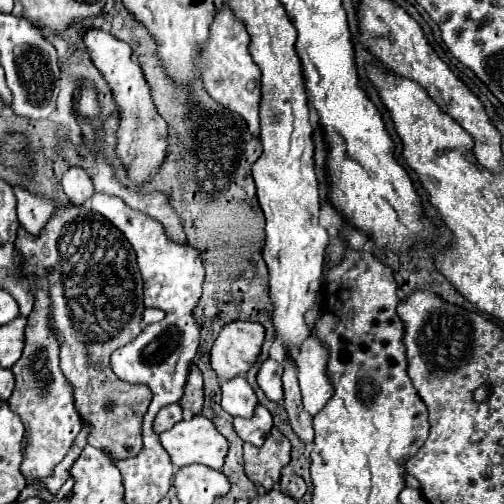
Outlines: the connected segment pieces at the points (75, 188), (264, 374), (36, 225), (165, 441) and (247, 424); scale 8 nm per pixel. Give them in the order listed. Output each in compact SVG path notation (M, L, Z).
M72 166L70 170L64 172L62 188L64 188L64 194L68 196L68 200L76 206L86 204L94 194L94 184L92 184L88 172L80 166Z
M268 358L260 364L258 376L256 376L262 392L274 402L282 400L282 372L284 372L284 368L276 360Z
M14 188L14 194L18 198L18 220L20 220L20 224L24 226L24 230L28 234L40 236L40 232L44 230L44 226L48 224L52 212L54 212L52 200L32 196L22 188Z
M196 414L190 420L180 420L160 434L160 442L176 468L198 462L220 470L228 452L226 438L202 414Z
M262 404L256 406L252 418L240 418L240 416L234 418L234 430L238 432L238 436L254 446L264 444L270 428L272 428L272 416Z

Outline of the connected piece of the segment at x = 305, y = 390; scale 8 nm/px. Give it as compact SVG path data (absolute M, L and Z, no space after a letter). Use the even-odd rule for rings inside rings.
M308 336L308 340L302 344L300 354L296 356L302 406L310 416L316 416L332 396L332 386L326 376L326 358L328 358L326 354L328 352L324 344Z

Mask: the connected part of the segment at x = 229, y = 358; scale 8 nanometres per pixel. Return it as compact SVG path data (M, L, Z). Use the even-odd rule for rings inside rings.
M228 322L210 350L210 364L218 378L246 374L256 362L264 342L264 326L258 322Z

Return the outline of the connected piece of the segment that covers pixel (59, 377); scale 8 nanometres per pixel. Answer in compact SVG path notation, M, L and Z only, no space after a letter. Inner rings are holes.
M44 278L32 280L36 290L36 302L34 310L28 316L28 324L24 330L24 350L20 356L20 362L12 366L16 386L8 400L12 412L16 412L26 426L24 434L24 460L20 464L20 472L24 474L26 482L42 492L46 486L42 486L42 478L48 478L58 462L64 460L68 450L72 448L74 438L82 430L82 418L76 412L74 406L74 394L70 382L64 378L60 366L58 366L58 338L56 330L52 328L52 308L50 308L50 296L48 296L48 282Z

